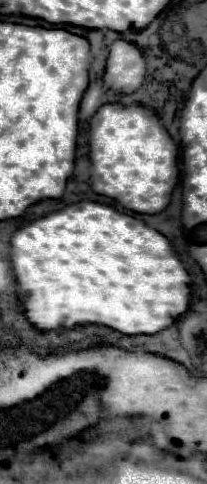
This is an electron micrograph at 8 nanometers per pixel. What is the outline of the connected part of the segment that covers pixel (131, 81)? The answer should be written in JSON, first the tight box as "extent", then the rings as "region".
{"extent":[104,39,146,93],"region":[[[118,39],[110,47],[108,65],[104,73],[104,83],[114,93],[132,93],[136,91],[146,75],[146,57],[144,51],[130,41]]]}

